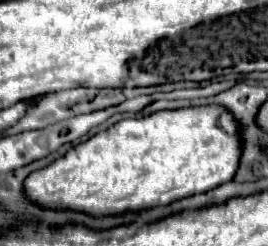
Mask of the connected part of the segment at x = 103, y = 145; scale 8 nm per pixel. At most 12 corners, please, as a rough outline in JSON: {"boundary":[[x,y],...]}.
{"boundary":[[233,112],[121,120],[25,180],[47,208],[165,206],[233,180]]}

